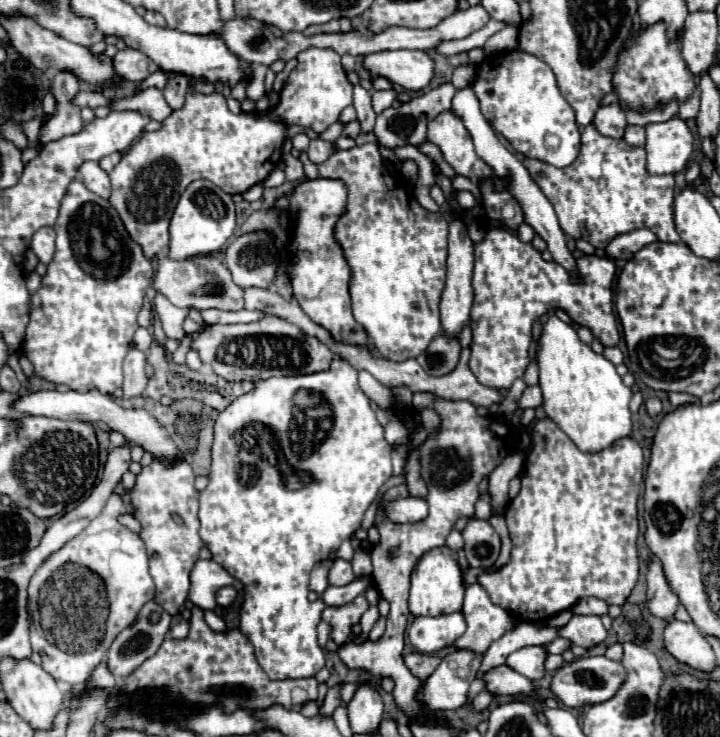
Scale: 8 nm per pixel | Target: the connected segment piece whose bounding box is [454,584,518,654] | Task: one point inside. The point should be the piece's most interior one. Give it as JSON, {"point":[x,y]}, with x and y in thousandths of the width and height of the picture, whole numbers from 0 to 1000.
{"point":[675,844]}

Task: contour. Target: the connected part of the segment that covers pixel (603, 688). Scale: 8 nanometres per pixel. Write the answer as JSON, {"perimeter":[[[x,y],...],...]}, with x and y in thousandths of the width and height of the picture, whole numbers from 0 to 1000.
{"perimeter":[[[842,890],[800,893],[792,901],[783,901],[781,906],[772,909],[772,915],[767,917],[764,936],[775,947],[775,953],[781,953],[786,961],[808,961],[847,950],[856,942],[856,936],[864,931],[867,920],[869,920],[867,904]]]}

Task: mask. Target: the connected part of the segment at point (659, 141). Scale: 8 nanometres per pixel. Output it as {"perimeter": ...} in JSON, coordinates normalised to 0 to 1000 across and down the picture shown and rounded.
{"perimeter":[[[933,160],[919,168],[897,171],[897,206],[903,236],[939,236],[961,214],[961,182],[950,163]]]}

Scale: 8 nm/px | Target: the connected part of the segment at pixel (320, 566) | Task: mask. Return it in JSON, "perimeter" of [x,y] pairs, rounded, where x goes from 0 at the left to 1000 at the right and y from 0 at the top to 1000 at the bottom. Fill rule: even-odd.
{"perimeter":[[[447,760],[433,771],[431,779],[431,801],[439,803],[442,809],[450,806],[450,801],[456,798],[456,773],[458,773],[458,760]]]}

